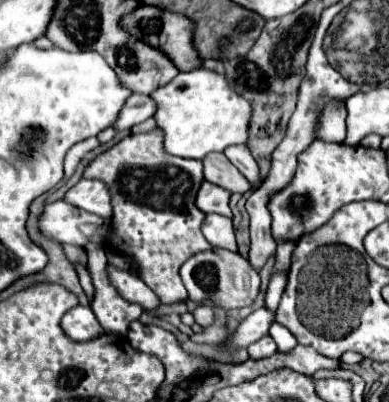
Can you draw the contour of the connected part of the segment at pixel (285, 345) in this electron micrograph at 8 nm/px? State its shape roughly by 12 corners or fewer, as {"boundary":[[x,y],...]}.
{"boundary":[[271,325],[277,351],[289,353],[297,339],[283,325]]}

